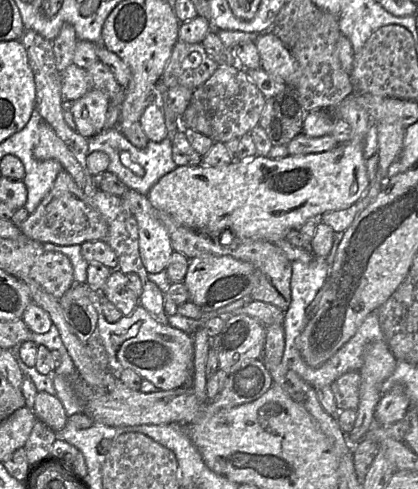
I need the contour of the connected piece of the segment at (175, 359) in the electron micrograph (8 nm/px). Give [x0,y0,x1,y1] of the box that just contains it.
[88,287,194,390]

